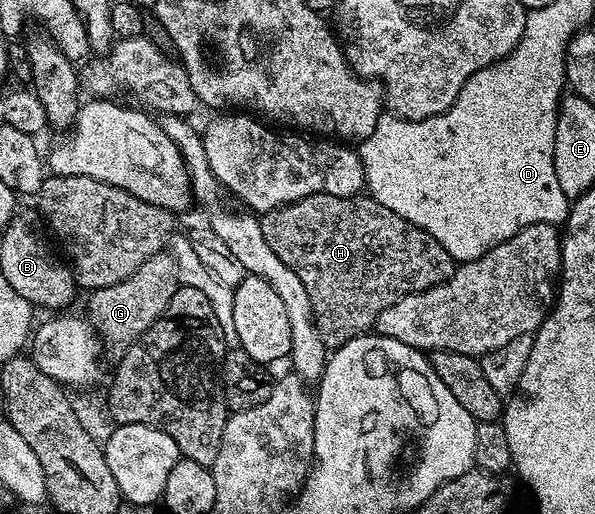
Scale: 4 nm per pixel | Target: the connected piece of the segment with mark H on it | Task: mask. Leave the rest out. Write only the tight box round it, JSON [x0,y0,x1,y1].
[259,195,457,351]

